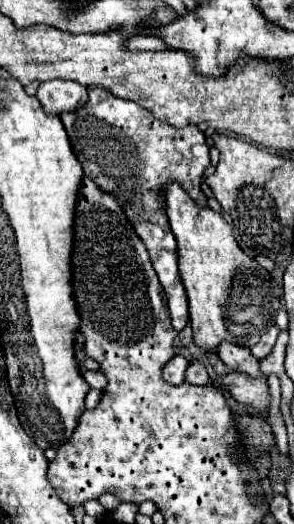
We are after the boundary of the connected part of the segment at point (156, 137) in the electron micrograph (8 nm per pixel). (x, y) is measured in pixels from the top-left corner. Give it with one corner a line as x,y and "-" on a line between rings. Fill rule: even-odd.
95,85
89,87
89,101
75,111
61,113
61,121
85,175
91,177
103,191
111,191
119,197
127,219
151,255
151,263
167,295
171,325
175,331
181,331
189,321
189,303
177,267
177,243
169,221
165,219
163,191
167,181
179,181
199,205
207,205
207,197
201,191
201,177
209,167
209,147
205,143
205,135
195,125
177,129
161,123
151,111
133,101
119,99
107,89

